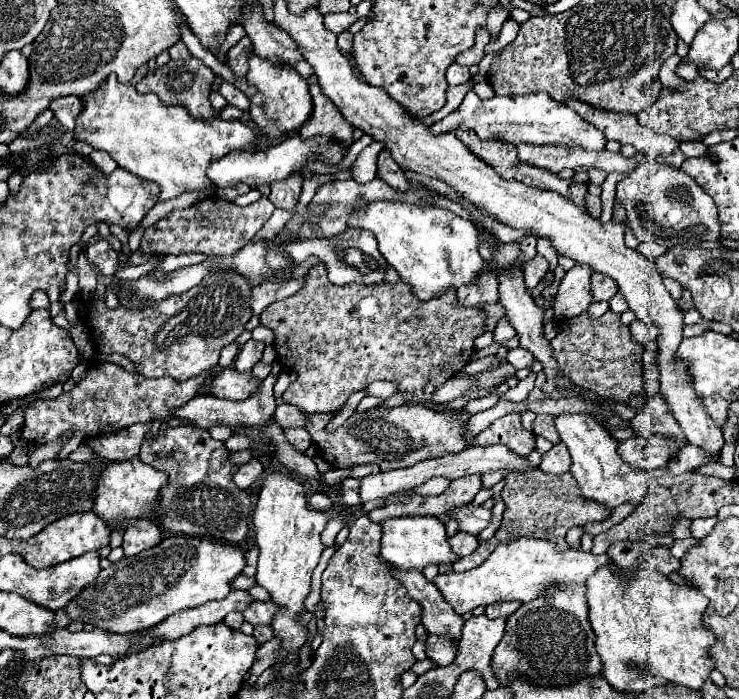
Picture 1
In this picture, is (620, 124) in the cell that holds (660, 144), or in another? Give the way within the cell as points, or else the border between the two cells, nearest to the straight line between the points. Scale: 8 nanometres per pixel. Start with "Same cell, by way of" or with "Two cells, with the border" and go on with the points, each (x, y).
Same cell, by way of (637, 138)

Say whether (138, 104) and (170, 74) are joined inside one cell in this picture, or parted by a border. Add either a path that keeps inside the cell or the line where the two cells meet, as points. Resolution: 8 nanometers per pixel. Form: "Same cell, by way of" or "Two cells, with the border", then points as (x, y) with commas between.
Two cells, with the border (136, 85), (139, 93), (147, 94), (153, 92), (159, 96), (162, 102), (185, 106), (186, 110), (194, 118), (210, 119), (219, 116)

